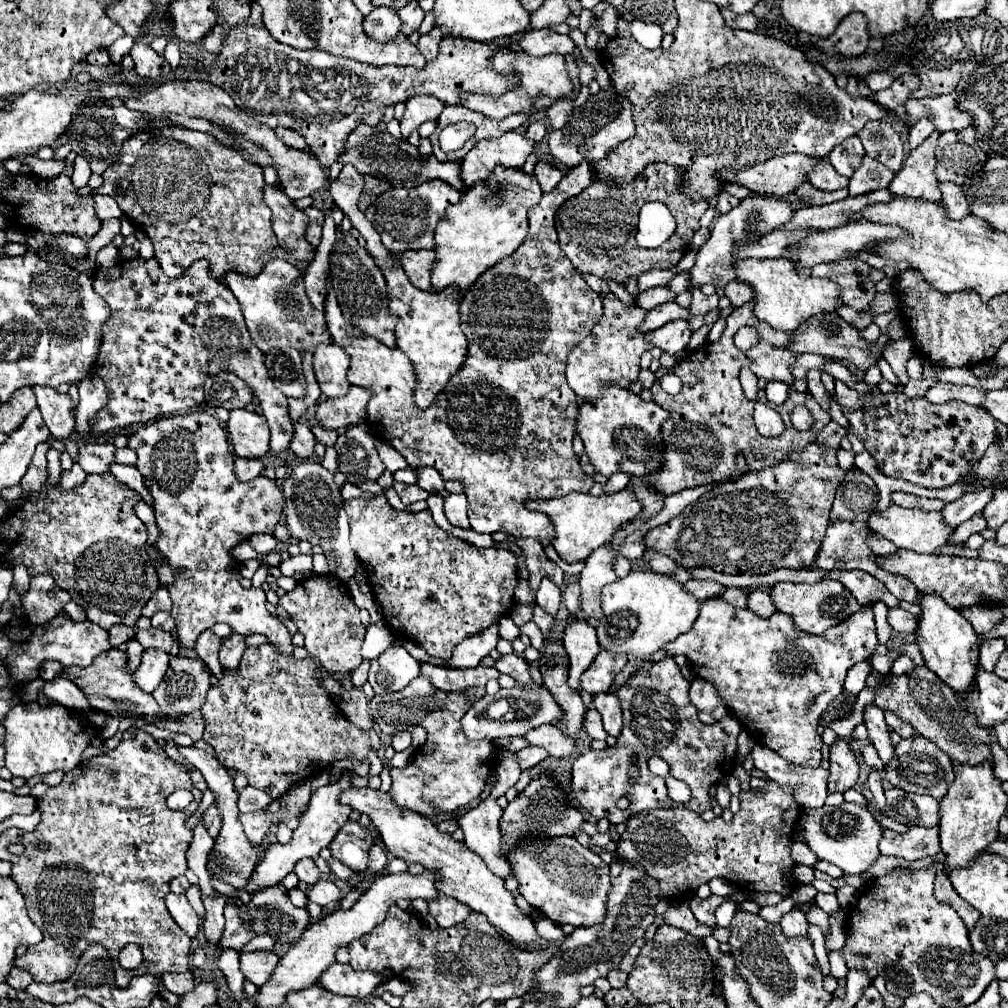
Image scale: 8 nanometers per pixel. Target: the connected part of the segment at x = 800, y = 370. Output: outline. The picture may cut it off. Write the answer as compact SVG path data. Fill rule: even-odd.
M804 353L796 359L794 367L792 367L792 375L794 375L794 389L796 391L806 391L806 371L810 369L820 369L820 363L824 363L828 357L820 357L820 355L812 355L812 353Z

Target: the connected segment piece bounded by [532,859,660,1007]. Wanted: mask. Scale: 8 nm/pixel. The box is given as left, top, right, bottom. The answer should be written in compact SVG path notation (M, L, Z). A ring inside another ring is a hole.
M616 859L610 863L610 877L612 889L608 891L608 909L604 923L592 927L576 927L574 933L560 945L562 953L552 957L548 965L536 971L538 987L532 989L532 993L556 993L556 997L546 999L546 1003L550 1001L560 1007L574 1007L580 1001L580 987L592 985L598 977L606 977L610 969L616 969L630 945L652 925L654 907L660 901L658 883L650 879L644 869L620 863Z

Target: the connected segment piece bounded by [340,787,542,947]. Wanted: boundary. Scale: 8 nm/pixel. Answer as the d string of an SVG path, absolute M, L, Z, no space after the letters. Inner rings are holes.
M348 787L340 795L340 803L350 805L354 811L370 817L370 821L376 827L376 831L380 833L384 849L388 853L392 853L394 857L404 859L408 863L420 863L420 865L424 865L426 871L436 873L440 877L436 881L440 893L444 893L446 897L458 899L460 903L468 905L476 913L482 911L494 927L498 927L500 931L510 935L522 947L528 947L528 945L536 947L542 943L542 939L534 931L534 921L528 915L520 913L520 909L514 903L512 893L504 889L504 881L500 877L496 877L486 867L486 863L466 847L466 843L456 841L450 833L438 831L438 827L428 817L414 813L412 809L398 807L396 803L392 803L390 793L382 793L380 789L374 791L370 787L360 787L360 789Z

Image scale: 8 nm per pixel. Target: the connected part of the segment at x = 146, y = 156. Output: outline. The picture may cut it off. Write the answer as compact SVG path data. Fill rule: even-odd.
M162 127L134 133L124 141L118 161L108 167L102 177L104 185L96 191L114 197L124 215L152 239L154 255L168 277L180 277L198 259L210 263L210 275L214 279L222 279L228 271L254 277L264 267L262 255L278 247L276 235L272 233L270 209L262 201L262 169L244 161L238 151L224 147L208 133L184 127Z

